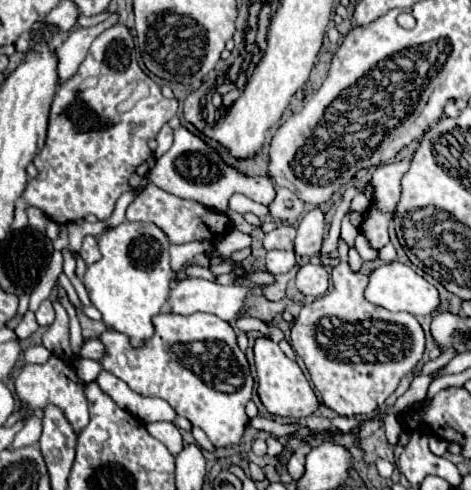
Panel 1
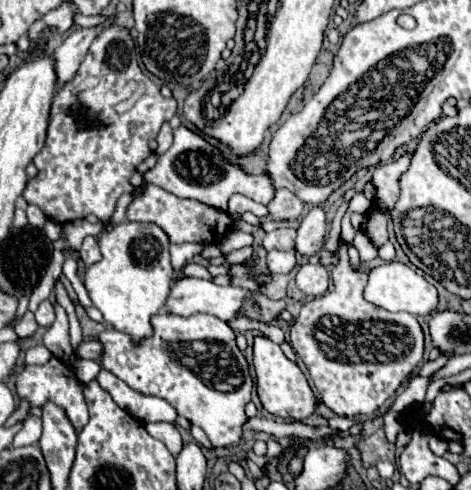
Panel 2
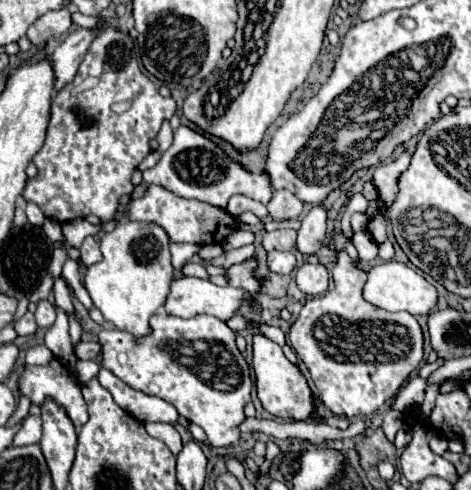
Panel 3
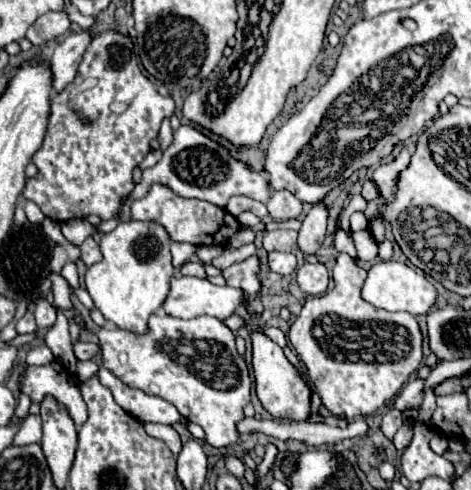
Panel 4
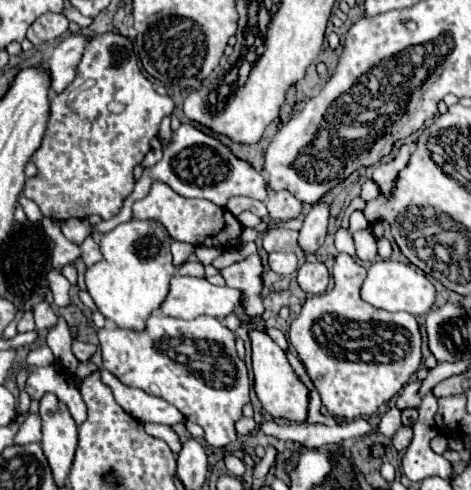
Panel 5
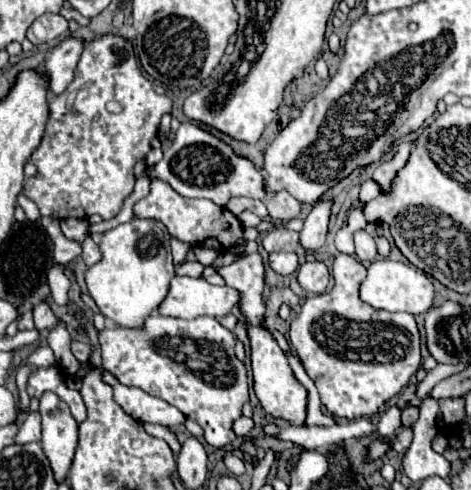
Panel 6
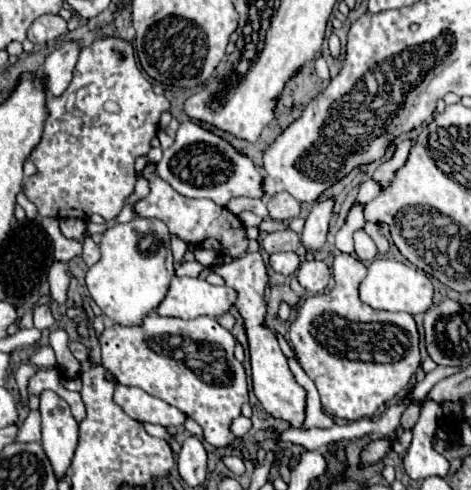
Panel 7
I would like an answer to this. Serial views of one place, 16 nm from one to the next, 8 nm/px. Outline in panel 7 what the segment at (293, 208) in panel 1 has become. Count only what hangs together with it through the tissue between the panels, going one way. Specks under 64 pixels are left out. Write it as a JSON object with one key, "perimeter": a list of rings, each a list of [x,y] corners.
{"perimeter":[[[278,192],[278,194],[270,196],[266,200],[266,204],[268,204],[268,212],[270,212],[272,220],[288,222],[300,214],[300,202],[294,196],[290,196],[288,192]]]}

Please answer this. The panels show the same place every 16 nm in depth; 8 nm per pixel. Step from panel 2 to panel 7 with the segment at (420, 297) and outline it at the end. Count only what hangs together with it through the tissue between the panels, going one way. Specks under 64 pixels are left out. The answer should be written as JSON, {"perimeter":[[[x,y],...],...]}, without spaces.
{"perimeter":[[[380,258],[368,266],[368,276],[360,284],[360,300],[370,304],[376,310],[388,312],[408,312],[408,314],[424,314],[432,306],[434,286],[426,274],[410,268],[402,262]]]}

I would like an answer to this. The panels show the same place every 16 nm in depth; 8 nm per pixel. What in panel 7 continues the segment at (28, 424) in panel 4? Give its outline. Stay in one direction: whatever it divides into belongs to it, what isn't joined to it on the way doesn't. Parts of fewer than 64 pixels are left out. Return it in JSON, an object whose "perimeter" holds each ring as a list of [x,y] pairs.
{"perimeter":[[[30,410],[28,418],[24,420],[24,424],[18,430],[16,442],[38,442],[40,440],[40,412],[38,410]]]}

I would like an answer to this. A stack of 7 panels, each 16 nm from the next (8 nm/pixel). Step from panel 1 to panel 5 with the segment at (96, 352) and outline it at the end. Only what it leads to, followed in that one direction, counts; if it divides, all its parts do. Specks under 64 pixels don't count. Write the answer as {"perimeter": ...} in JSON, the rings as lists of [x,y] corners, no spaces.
{"perimeter":[[[77,340],[72,343],[72,351],[80,362],[90,360],[96,350],[97,347],[91,343],[83,343]]]}

